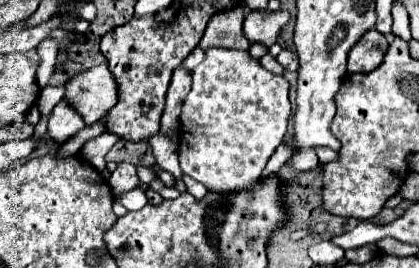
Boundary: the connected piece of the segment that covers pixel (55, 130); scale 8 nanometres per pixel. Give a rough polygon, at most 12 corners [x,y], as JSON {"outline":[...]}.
{"outline":[[62,99],[48,117],[48,135],[64,143],[86,127]]}

